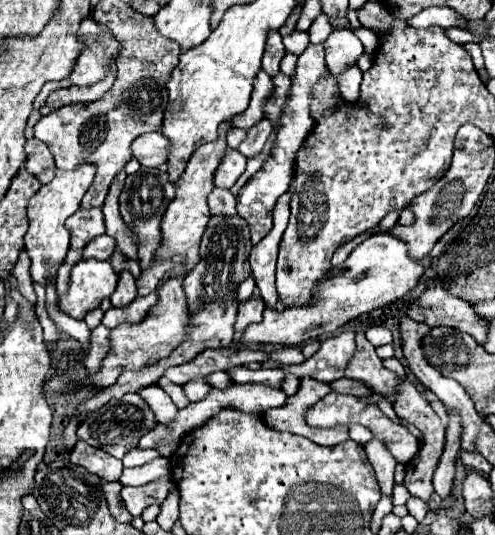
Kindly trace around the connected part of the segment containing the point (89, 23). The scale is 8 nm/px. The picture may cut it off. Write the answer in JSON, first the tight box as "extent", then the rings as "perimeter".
{"extent":[34,18,119,110],"perimeter":[[[85,18],[81,22],[77,36],[79,40],[83,40],[85,50],[81,50],[79,58],[75,60],[73,72],[64,80],[47,82],[34,100],[35,110],[39,110],[45,104],[49,94],[59,88],[89,86],[95,80],[101,80],[105,76],[105,68],[111,62],[111,58],[115,60],[119,48],[117,40],[113,40],[113,36],[109,36],[107,32],[103,32],[101,36],[101,28],[93,22],[93,18]]]}

